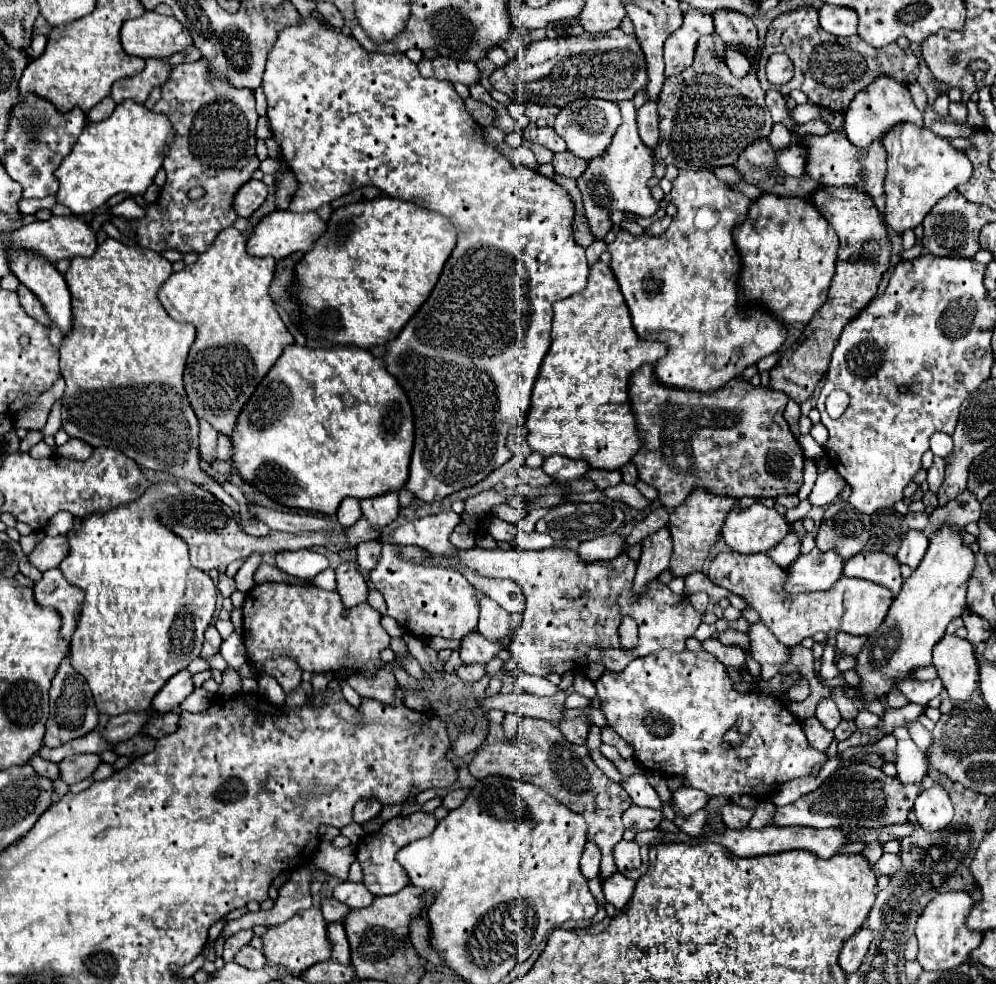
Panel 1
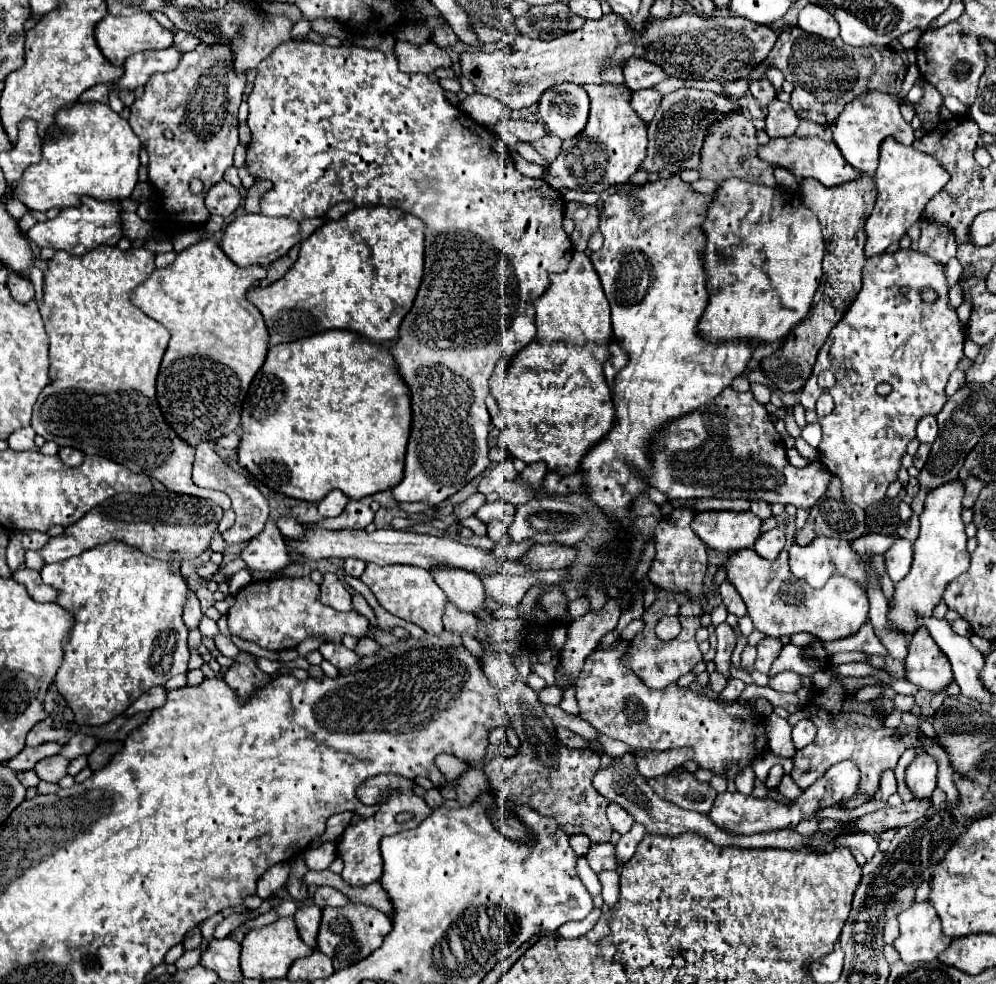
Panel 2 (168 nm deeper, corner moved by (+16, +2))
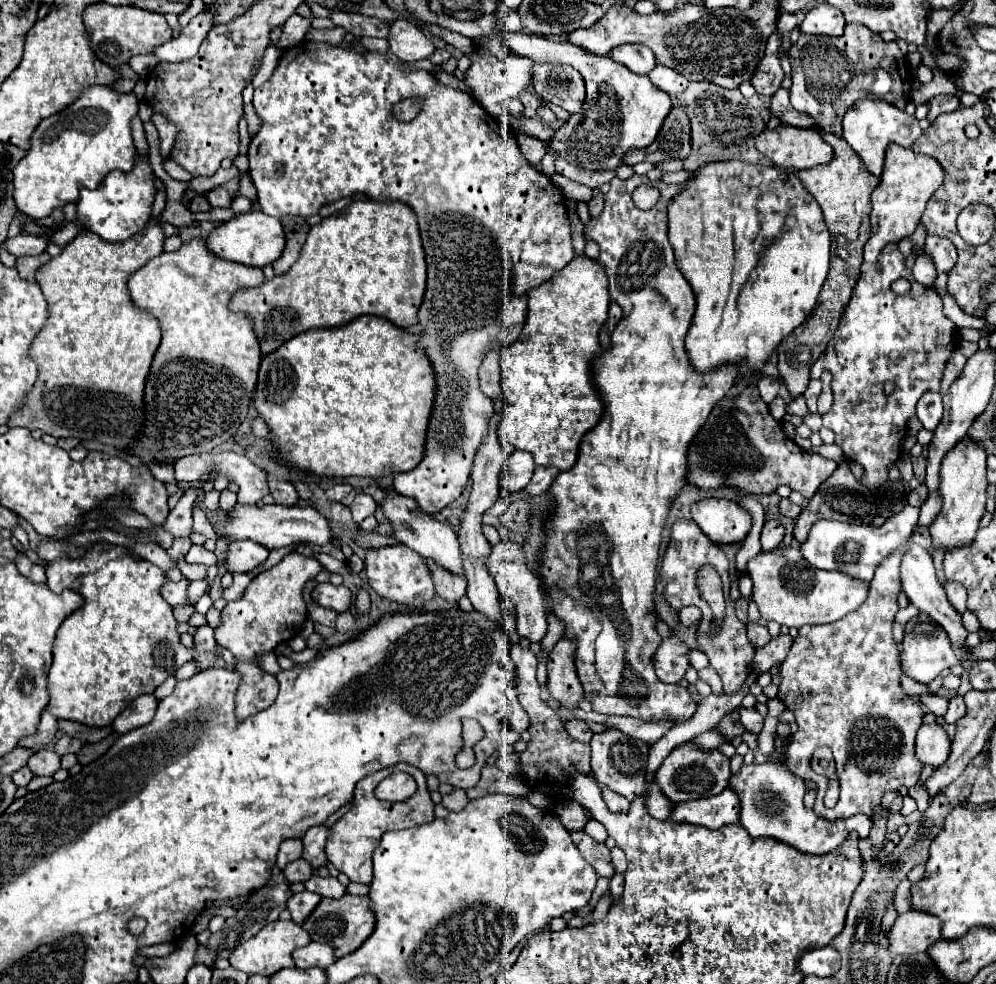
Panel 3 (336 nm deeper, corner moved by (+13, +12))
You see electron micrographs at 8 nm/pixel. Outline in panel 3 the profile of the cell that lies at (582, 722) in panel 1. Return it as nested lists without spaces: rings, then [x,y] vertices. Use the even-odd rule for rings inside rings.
[[[571,719],[571,721],[567,721],[567,723],[565,723],[565,731],[567,731],[573,739],[577,739],[577,741],[581,741],[581,743],[589,743],[591,737],[593,737],[593,731],[591,731],[589,725],[587,725],[585,721],[581,721],[581,719]]]

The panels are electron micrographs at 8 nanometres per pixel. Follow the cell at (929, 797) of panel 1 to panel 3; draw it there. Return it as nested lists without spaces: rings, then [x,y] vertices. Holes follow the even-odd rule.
[[[939,723],[921,725],[921,729],[917,733],[915,755],[923,765],[937,769],[939,765],[943,765],[947,761],[949,745],[951,745],[951,741]]]

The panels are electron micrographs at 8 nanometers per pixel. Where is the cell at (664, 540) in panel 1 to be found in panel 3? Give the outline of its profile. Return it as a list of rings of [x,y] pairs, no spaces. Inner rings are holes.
[[[561,637],[549,653],[547,661],[547,687],[551,697],[555,697],[563,707],[573,709],[583,699],[583,687],[579,685],[575,673],[575,645],[577,639]]]

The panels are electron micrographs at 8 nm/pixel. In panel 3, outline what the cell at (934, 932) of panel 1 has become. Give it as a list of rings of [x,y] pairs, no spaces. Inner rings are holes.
[[[909,909],[895,919],[887,939],[893,955],[909,957],[923,953],[929,945],[941,939],[941,921],[931,913]]]

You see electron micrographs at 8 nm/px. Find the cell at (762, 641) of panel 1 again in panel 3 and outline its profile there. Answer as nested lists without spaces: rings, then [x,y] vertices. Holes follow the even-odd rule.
[[[777,635],[773,637],[765,647],[759,647],[755,651],[753,665],[759,671],[769,671],[773,665],[781,663],[783,657],[787,657],[787,649],[791,649],[791,637],[789,635]]]

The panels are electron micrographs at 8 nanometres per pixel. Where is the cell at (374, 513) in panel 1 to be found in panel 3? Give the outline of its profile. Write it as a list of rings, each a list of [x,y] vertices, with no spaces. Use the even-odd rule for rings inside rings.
[[[359,493],[359,495],[355,495],[355,499],[353,499],[353,503],[349,505],[349,509],[351,509],[353,521],[355,521],[355,523],[361,523],[365,517],[369,517],[369,515],[373,515],[373,513],[375,513],[377,503],[373,501],[373,497],[371,497],[371,495]]]

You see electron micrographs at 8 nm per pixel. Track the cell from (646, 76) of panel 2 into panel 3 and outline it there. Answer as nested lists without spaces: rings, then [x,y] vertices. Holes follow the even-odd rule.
[[[621,45],[619,49],[615,49],[615,53],[611,53],[611,59],[625,65],[637,75],[647,75],[657,65],[653,51],[645,45]]]

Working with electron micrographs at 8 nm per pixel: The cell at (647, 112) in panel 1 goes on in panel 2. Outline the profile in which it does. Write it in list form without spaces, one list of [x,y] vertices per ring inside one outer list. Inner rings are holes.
[[[642,89],[632,93],[632,107],[646,123],[652,121],[654,113],[660,107],[660,101],[662,101],[662,93],[658,93],[656,89]]]

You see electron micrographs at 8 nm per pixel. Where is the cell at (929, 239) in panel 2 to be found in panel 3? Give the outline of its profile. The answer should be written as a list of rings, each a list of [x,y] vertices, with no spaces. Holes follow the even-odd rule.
[[[927,235],[925,239],[925,249],[927,253],[933,257],[935,261],[935,267],[937,267],[937,273],[943,273],[943,271],[949,271],[955,261],[957,261],[957,249],[951,241],[947,241],[945,237],[939,237],[939,235]]]

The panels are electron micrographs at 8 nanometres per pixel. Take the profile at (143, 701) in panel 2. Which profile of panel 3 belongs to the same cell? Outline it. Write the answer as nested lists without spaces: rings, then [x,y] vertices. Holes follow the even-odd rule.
[[[147,693],[143,697],[137,697],[135,701],[131,701],[131,705],[127,705],[127,709],[113,721],[113,729],[117,733],[125,733],[131,729],[137,729],[139,725],[145,725],[153,719],[155,711],[157,711],[157,697],[153,693]]]

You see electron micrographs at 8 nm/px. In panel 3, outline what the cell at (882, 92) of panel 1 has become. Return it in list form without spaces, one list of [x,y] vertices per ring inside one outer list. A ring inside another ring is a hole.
[[[859,99],[851,105],[851,109],[843,117],[843,139],[857,151],[865,167],[877,177],[881,175],[883,169],[883,157],[887,145],[897,143],[903,147],[911,147],[919,135],[921,135],[921,127],[913,115],[881,99]]]

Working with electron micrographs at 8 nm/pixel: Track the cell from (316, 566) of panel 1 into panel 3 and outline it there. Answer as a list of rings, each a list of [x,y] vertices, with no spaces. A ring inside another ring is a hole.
[[[245,539],[245,541],[233,541],[229,545],[229,553],[227,553],[227,571],[229,573],[247,573],[253,567],[265,563],[265,559],[269,557],[269,549]]]

